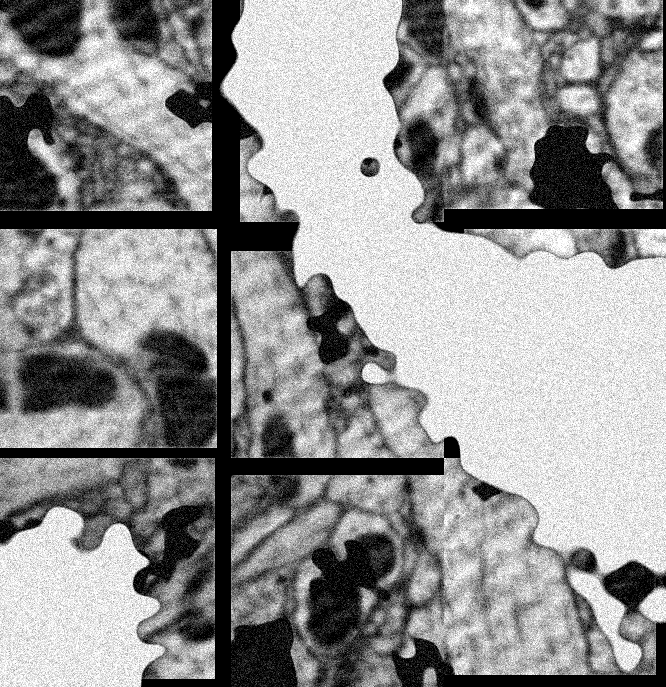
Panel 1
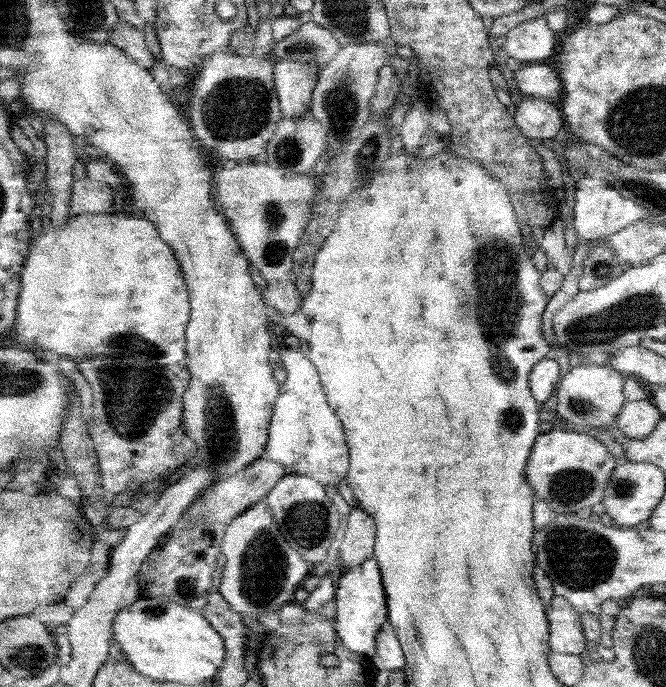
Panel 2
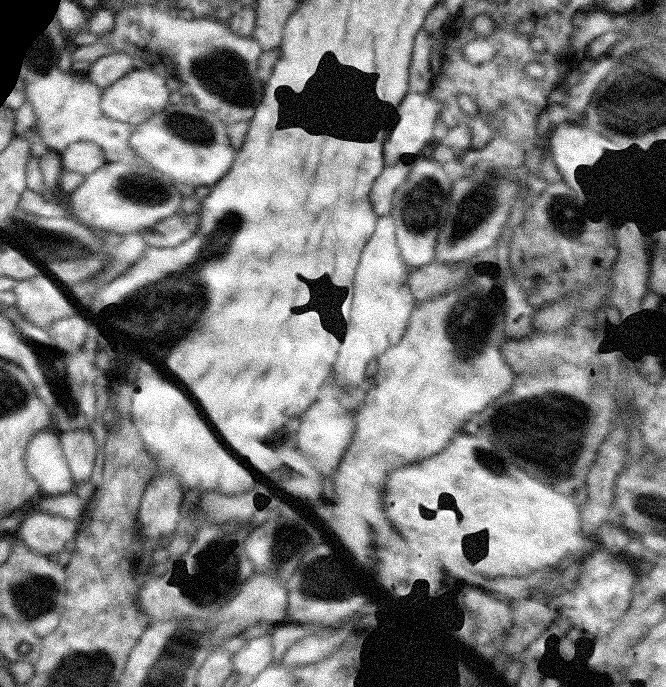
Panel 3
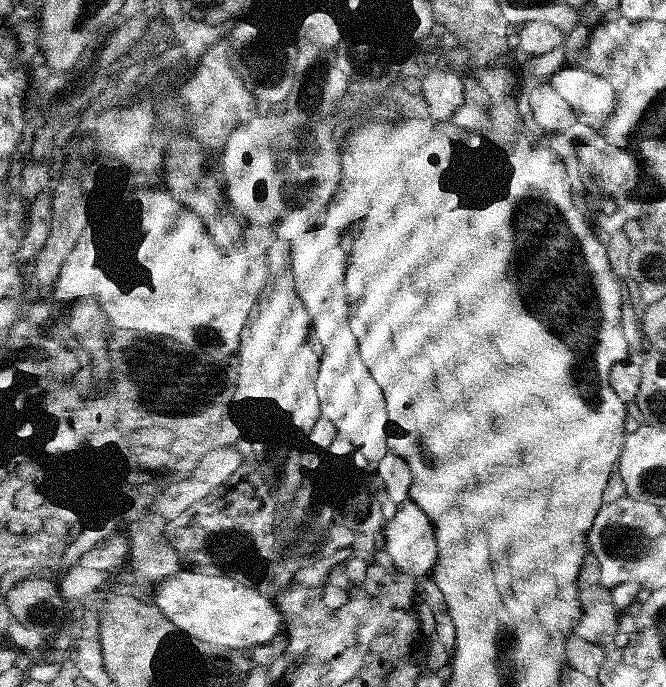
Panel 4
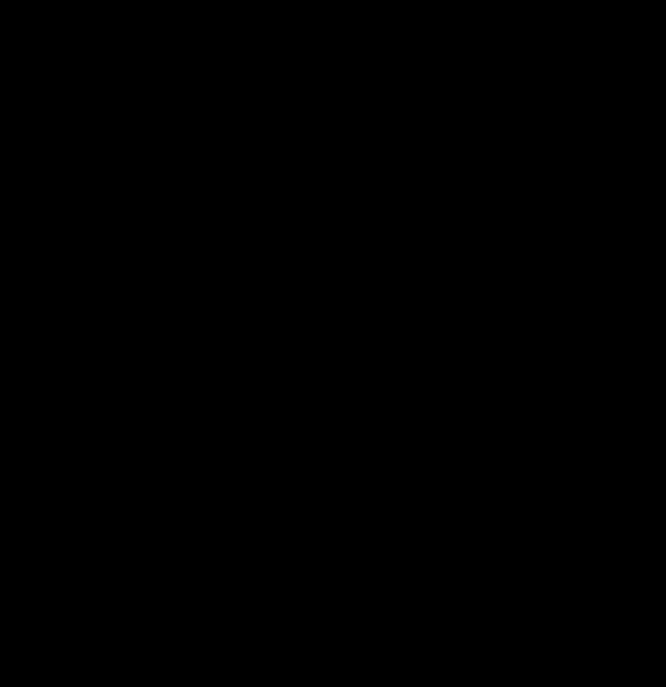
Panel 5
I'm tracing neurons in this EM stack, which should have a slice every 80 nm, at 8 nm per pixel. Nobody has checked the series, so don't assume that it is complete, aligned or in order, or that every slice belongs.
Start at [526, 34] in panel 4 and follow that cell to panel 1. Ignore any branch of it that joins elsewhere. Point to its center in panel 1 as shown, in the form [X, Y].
[584, 62]

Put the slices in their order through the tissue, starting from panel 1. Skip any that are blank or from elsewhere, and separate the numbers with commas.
1, 2, 3, 4

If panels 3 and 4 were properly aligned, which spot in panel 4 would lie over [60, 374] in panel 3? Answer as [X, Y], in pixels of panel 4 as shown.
[644, 173]

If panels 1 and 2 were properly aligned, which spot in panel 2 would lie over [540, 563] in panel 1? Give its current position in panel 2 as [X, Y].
[499, 549]

